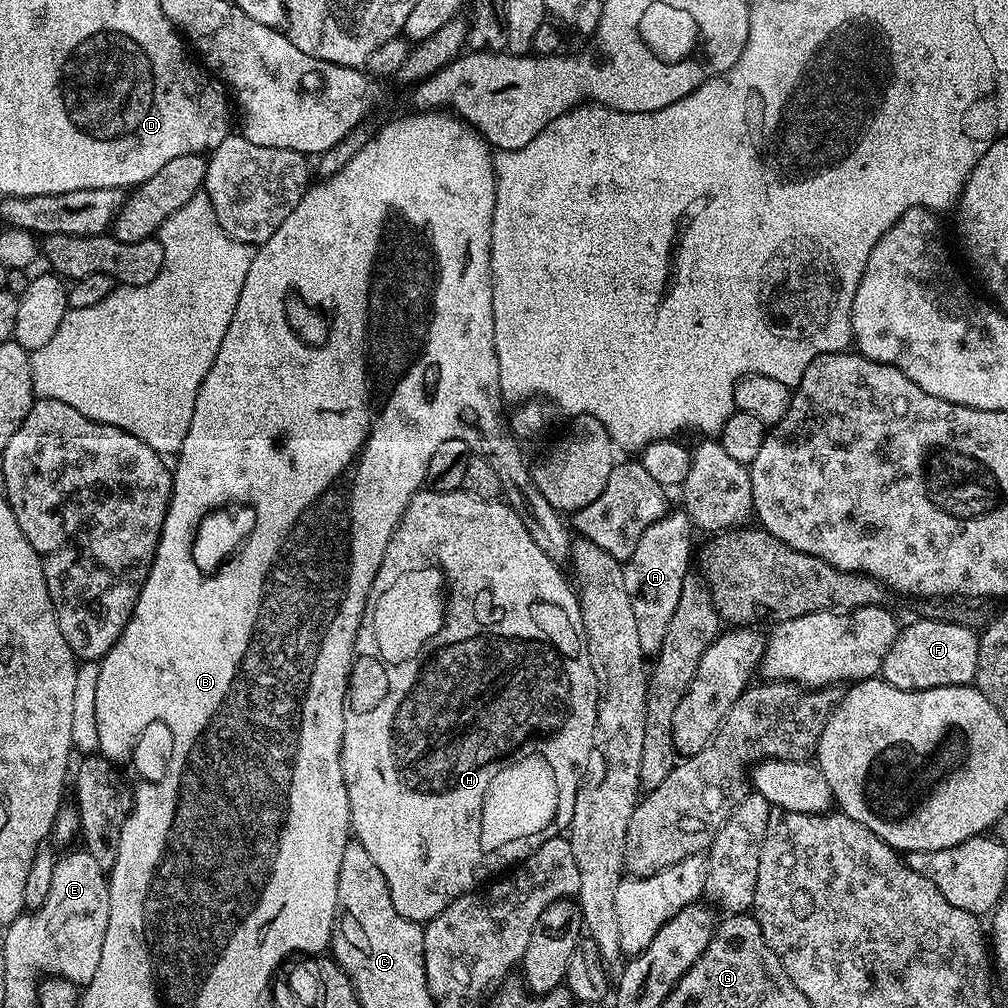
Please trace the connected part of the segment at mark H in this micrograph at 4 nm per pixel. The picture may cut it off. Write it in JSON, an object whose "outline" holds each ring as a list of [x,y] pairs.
{"outline":[[[421,490],[406,508],[406,514],[400,520],[400,525],[392,532],[390,542],[386,546],[386,554],[382,558],[382,566],[378,566],[378,574],[372,583],[372,589],[368,595],[368,610],[360,623],[360,629],[356,635],[356,651],[352,661],[352,675],[348,678],[348,698],[344,702],[344,738],[342,740],[342,774],[346,782],[346,794],[350,798],[350,814],[352,815],[352,830],[355,839],[364,847],[366,854],[374,858],[374,866],[382,870],[382,874],[388,883],[390,898],[394,902],[394,910],[402,914],[402,918],[417,922],[427,922],[442,914],[450,902],[454,902],[459,896],[466,892],[471,892],[477,887],[476,883],[480,880],[480,872],[484,876],[492,876],[495,872],[500,872],[503,868],[511,869],[527,860],[542,842],[546,842],[552,836],[559,836],[572,823],[572,815],[576,806],[576,794],[582,787],[580,776],[571,768],[571,764],[576,764],[579,760],[588,760],[592,756],[592,748],[597,747],[598,733],[596,731],[596,708],[600,705],[600,690],[596,687],[596,675],[592,665],[592,654],[588,650],[588,635],[584,632],[584,611],[580,609],[579,595],[568,585],[568,580],[563,576],[561,565],[556,564],[546,554],[542,554],[542,549],[538,547],[538,542],[530,538],[530,530],[522,522],[522,518],[513,510],[511,503],[504,502],[496,498],[485,498],[483,496],[473,496],[467,490],[457,490],[455,492],[434,492],[431,490]]]}

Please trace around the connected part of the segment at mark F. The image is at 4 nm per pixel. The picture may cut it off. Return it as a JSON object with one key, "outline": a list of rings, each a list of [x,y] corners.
{"outline":[[[919,618],[913,624],[904,624],[896,636],[894,646],[884,659],[882,678],[898,690],[926,690],[955,684],[971,685],[978,670],[980,637],[973,629],[952,624],[949,620]]]}

